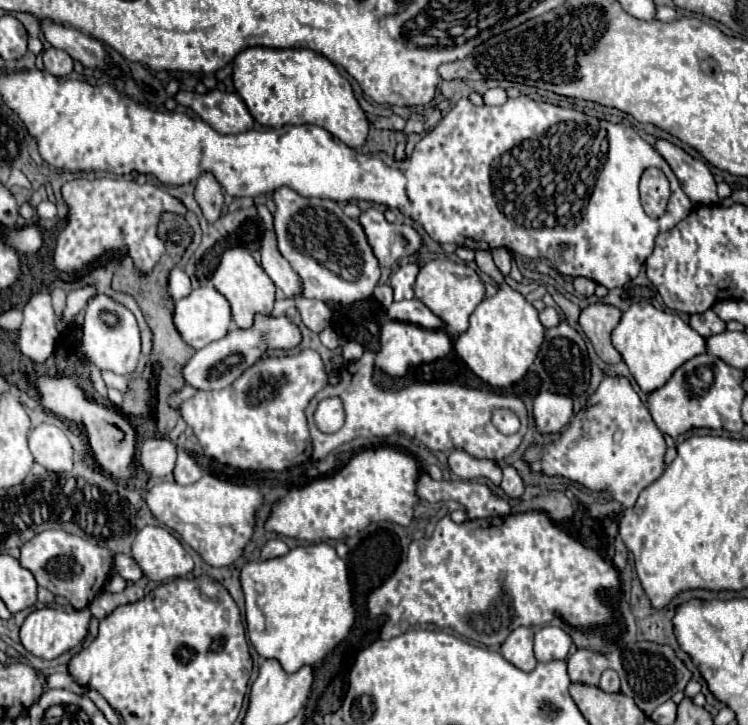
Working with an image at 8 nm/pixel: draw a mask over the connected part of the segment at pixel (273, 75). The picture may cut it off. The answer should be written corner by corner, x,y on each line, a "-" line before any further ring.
250,47
234,59
234,87
252,117
266,127
310,123
326,129
350,149
360,149
368,139
370,121
354,97
352,85
322,55
310,49

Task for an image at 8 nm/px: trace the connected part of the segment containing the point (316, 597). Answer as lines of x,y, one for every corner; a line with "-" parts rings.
328,543
296,547
276,559
250,561
240,571
240,583
246,599
246,625
250,643
260,657
276,659
286,673
294,673
304,665
314,667
352,629
354,607
348,583
348,569
346,563
336,555
334,547
330,547

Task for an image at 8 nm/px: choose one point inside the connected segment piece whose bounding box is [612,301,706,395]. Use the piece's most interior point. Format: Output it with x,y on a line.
653,343

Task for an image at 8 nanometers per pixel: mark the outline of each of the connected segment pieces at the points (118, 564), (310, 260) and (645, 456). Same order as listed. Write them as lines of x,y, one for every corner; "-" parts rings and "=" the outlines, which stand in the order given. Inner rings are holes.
116,555
112,573
124,577
128,583
136,583
138,579
144,577
144,573
140,571
140,567
136,565
136,561
130,555
=
288,187
274,191
274,203
274,229
278,235
278,247
284,259
302,277
302,297
350,305
372,295
372,289
380,279
380,265
358,221
346,217
336,201
306,199
=
604,377
598,389
588,397
588,407
580,409
572,421
560,431
558,439
550,445
530,445
522,459
530,465
532,473
542,473
548,477
564,477
576,481
590,491
608,491
622,507
632,507
642,489
654,483
664,471
666,441
660,429
656,427
652,415
640,401
638,393
632,389
626,377

